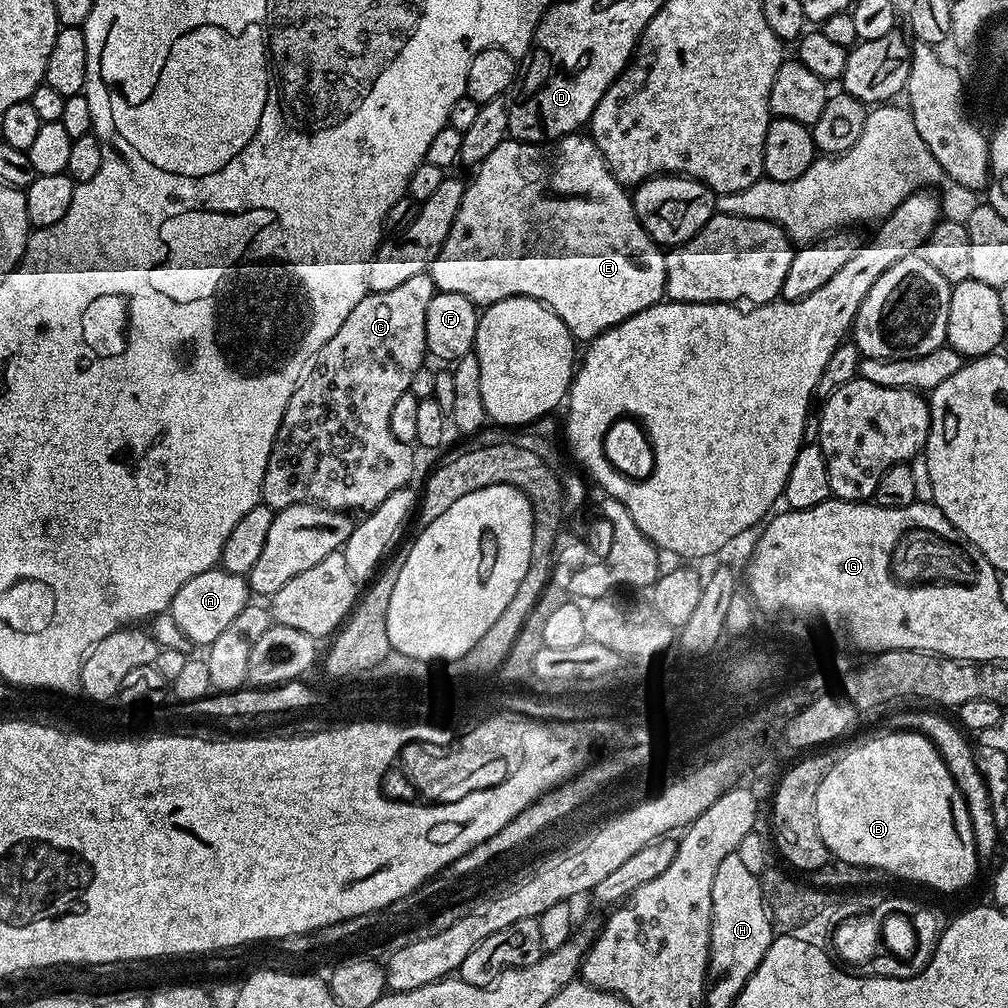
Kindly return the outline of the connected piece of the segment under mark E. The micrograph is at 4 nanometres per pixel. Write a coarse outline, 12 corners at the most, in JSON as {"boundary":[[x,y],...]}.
{"boundary":[[591,135],[509,138],[430,269],[573,337],[665,299]]}

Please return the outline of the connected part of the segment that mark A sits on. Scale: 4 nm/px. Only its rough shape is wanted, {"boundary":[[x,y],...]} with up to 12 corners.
{"boundary":[[223,566],[190,578],[170,613],[207,646],[250,602],[247,579]]}

